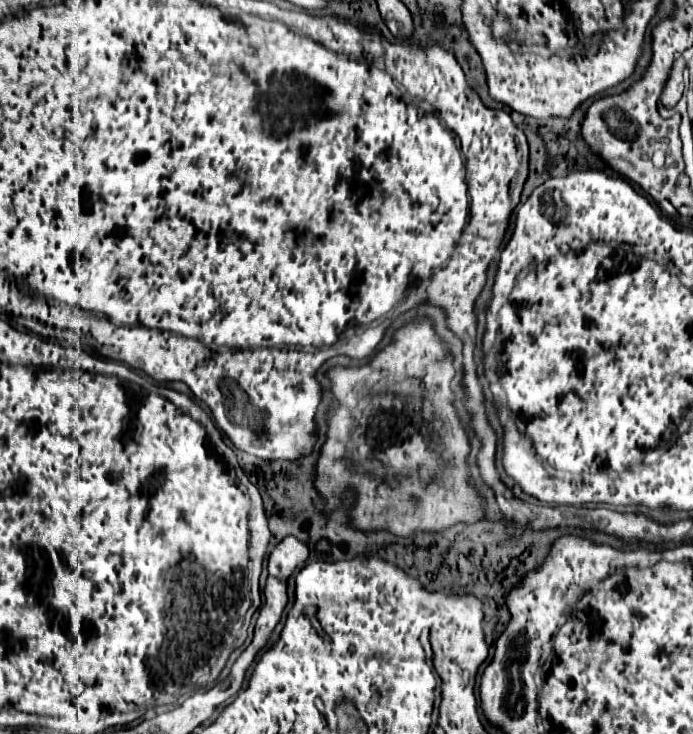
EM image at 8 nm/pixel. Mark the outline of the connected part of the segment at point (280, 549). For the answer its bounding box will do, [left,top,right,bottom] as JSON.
[269,536,309,580]

